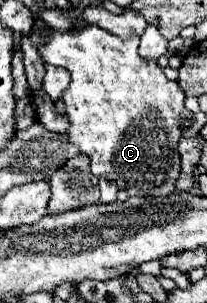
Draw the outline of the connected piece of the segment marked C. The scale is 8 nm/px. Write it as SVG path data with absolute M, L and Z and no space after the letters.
M85 26L81 32L57 32L57 30L51 30L49 34L49 42L45 42L45 46L39 48L39 54L41 58L47 62L47 64L53 64L53 66L63 66L65 70L69 70L71 74L71 82L67 86L67 90L61 94L61 100L65 102L65 114L69 118L69 130L67 130L67 136L69 136L69 142L77 144L81 148L83 154L87 154L91 158L91 170L95 176L111 176L119 188L127 190L129 196L159 196L159 194L171 194L175 190L175 182L179 178L179 172L181 172L181 158L177 154L177 144L179 144L179 138L181 138L181 128L179 128L179 116L191 116L191 112L185 108L185 94L181 90L181 86L175 82L175 80L167 80L167 76L163 74L163 68L155 62L155 60L145 60L137 54L137 48L139 48L139 38L129 38L129 40L123 40L123 38L117 38L115 34L109 34L105 30L101 30L99 26Z

